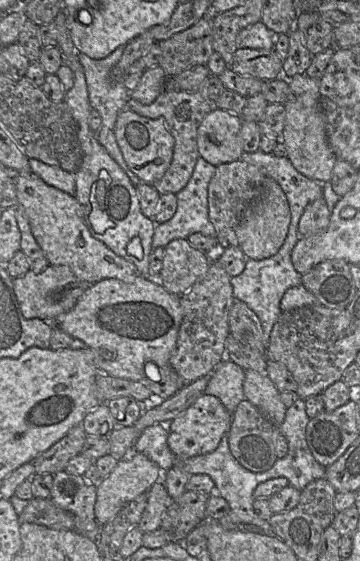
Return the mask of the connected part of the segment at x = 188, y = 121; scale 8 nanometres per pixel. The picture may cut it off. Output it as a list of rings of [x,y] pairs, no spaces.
[[[163,90],[156,100],[148,105],[141,104],[130,97],[127,107],[133,112],[149,119],[163,119],[168,131],[174,138],[172,161],[164,176],[152,186],[160,195],[177,194],[188,183],[200,157],[197,145],[197,131],[204,117],[214,108],[212,102],[206,100],[200,92]]]

